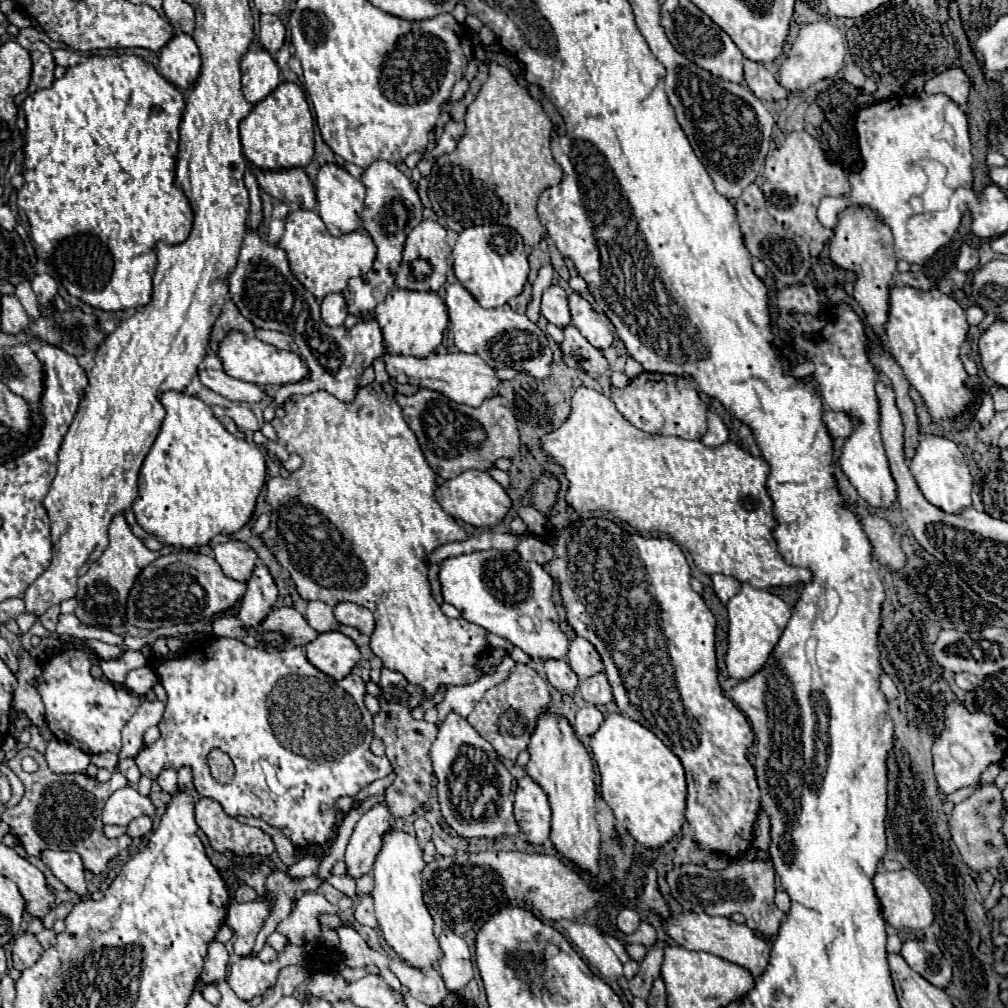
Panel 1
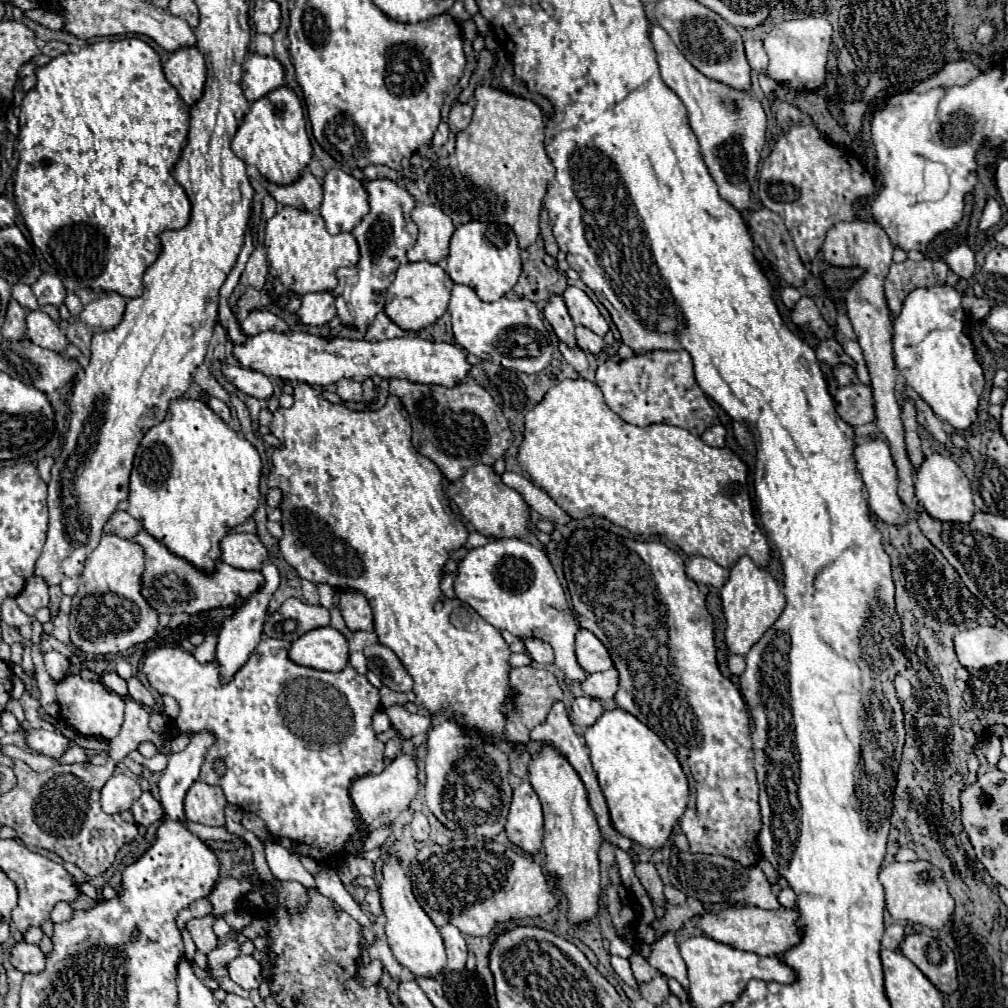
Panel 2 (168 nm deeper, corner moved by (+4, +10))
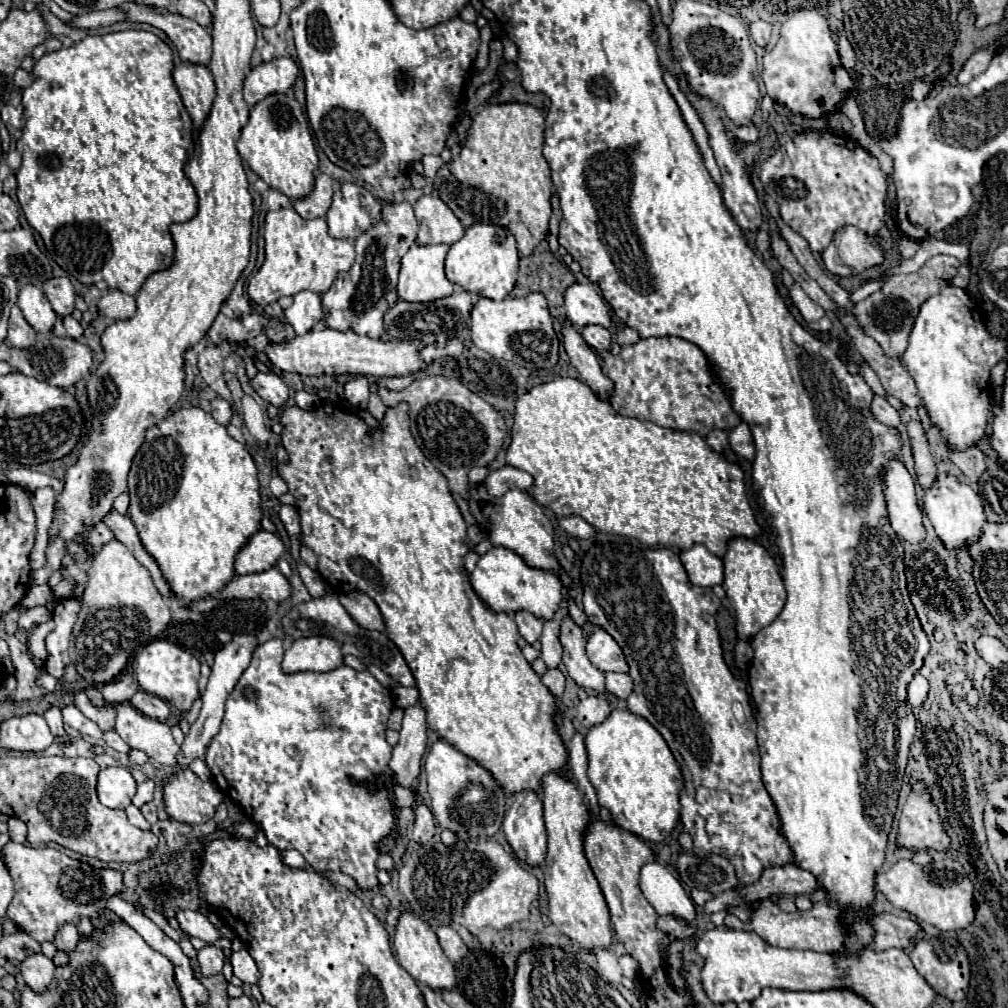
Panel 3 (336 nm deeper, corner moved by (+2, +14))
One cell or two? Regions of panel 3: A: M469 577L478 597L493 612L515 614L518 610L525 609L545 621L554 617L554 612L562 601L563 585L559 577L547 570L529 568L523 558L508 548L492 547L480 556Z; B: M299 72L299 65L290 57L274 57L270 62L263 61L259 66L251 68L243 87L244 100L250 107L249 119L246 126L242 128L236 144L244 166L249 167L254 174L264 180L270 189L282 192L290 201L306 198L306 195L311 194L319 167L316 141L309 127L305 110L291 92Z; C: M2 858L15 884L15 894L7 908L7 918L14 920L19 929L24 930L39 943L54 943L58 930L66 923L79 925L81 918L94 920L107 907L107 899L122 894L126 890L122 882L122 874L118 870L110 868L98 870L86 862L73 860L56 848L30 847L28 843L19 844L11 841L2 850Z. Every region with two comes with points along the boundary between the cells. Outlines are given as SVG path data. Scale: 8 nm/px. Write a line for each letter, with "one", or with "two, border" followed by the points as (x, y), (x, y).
A: one
B: two, border (290, 92), (269, 94), (250, 107)
C: one

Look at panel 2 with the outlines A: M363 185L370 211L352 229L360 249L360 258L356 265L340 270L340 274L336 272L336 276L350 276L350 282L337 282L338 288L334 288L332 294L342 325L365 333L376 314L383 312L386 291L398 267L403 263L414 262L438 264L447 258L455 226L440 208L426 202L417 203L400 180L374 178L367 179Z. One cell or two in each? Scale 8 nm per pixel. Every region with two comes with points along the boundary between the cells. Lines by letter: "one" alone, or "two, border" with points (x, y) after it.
A: two, border (417, 203), (410, 213), (417, 235), (405, 254), (407, 262)

